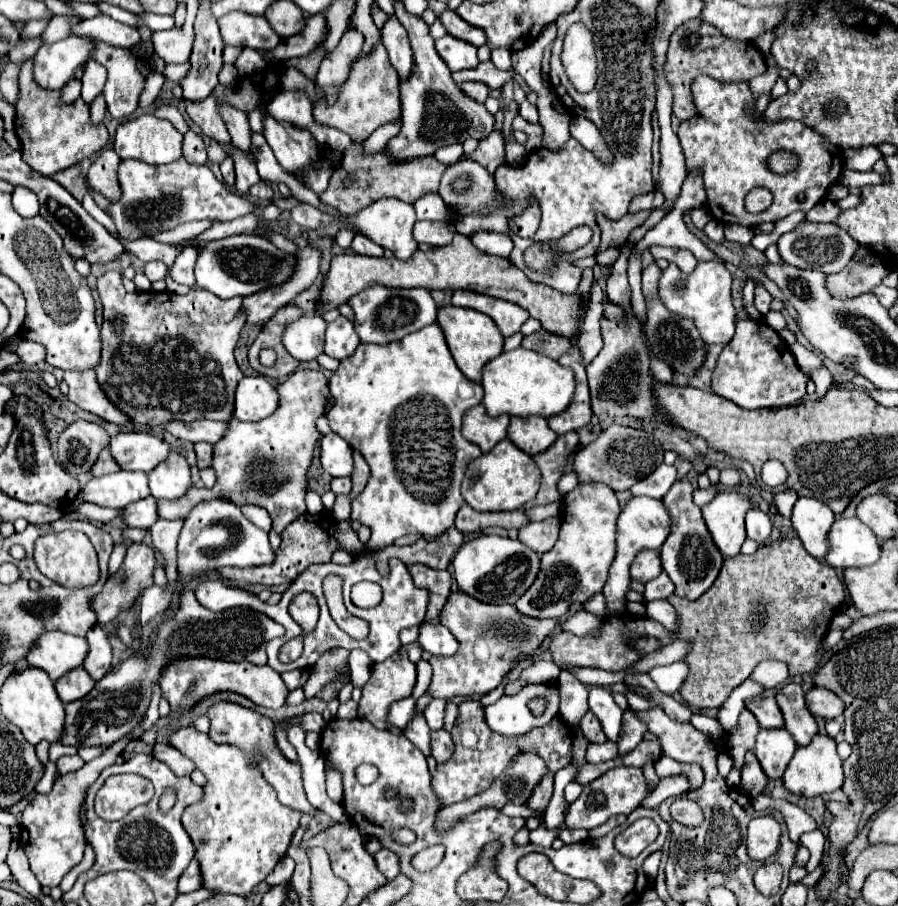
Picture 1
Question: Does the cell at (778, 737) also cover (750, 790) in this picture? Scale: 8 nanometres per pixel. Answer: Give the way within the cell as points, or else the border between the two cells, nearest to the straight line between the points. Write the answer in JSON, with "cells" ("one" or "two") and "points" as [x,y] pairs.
{"cells":"two","points":[[753,750],[756,759],[761,763],[761,768],[763,768],[763,772],[765,772],[765,774],[770,778],[770,780]]}

